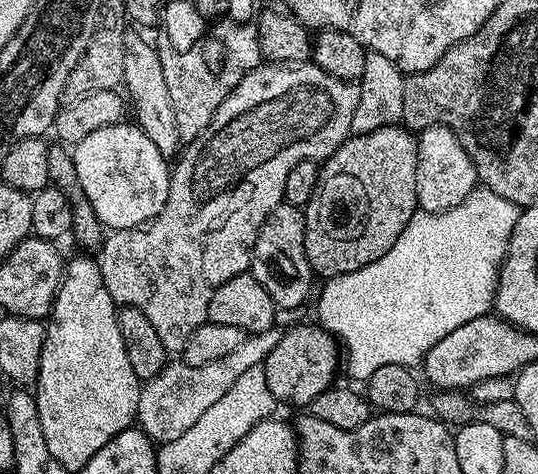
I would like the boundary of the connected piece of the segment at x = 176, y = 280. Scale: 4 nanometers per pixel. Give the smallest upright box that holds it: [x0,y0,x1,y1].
[95,61,361,352]

